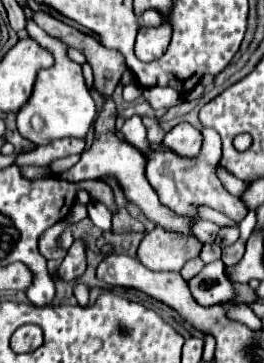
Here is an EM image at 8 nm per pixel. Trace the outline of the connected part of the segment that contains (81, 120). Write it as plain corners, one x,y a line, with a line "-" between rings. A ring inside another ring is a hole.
27,19
27,31
31,35
31,39
35,39
39,45
43,45
45,49
49,49
53,53
55,65
39,71
31,99
17,113
17,131
25,139
33,141
35,145
47,145
49,141
63,139
63,137
85,139
85,135
89,133
89,129
95,121
97,107
95,107
91,91
85,83
85,77
81,73
81,65
71,61
69,57
65,57
67,47
59,39
53,39
51,35
47,35
33,19

